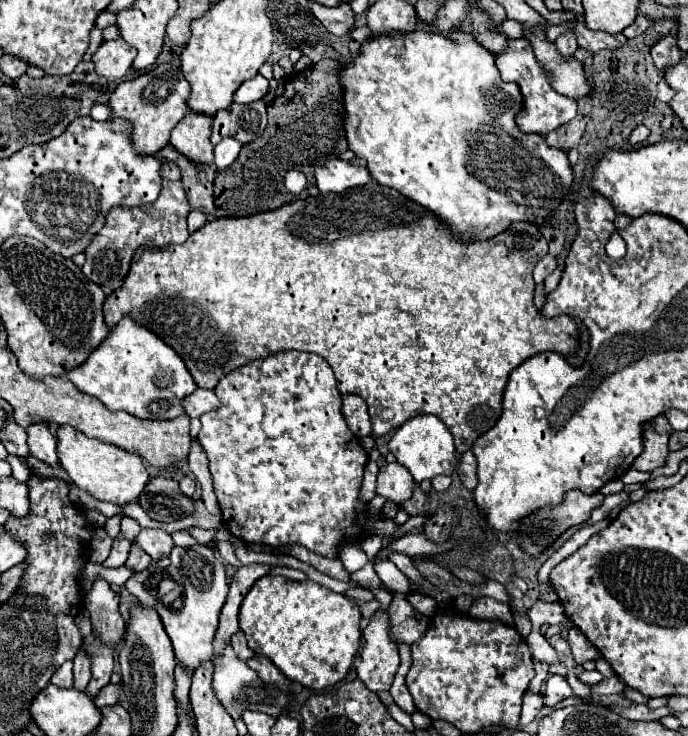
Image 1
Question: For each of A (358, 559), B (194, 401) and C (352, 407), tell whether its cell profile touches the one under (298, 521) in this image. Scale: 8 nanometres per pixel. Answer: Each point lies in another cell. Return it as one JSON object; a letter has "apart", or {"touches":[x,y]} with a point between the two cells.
{"A":{"touches":[345,547]},"B":{"touches":[215,408]},"C":{"touches":[345,420]}}

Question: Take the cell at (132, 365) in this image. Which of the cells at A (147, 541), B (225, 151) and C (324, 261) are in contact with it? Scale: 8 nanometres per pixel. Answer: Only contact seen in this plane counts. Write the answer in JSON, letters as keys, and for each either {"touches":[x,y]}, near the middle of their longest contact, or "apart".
{"A":"apart","B":"apart","C":{"touches":[163,341]}}

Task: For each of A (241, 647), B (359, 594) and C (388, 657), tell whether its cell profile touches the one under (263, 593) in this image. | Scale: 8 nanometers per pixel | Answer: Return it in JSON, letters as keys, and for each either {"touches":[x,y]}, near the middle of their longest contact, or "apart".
{"A":{"touches":[247,642]},"B":{"touches":[350,598]},"C":{"touches":[362,640]}}

